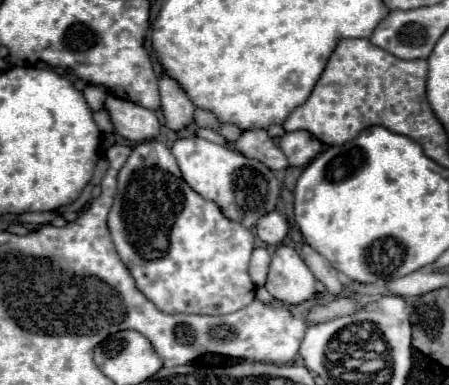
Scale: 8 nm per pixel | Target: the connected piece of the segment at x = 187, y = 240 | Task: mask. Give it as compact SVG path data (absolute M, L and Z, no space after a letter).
M156 139L138 143L120 169L114 205L108 215L108 229L116 253L130 269L136 287L164 313L224 315L254 301L254 283L248 277L248 261L254 249L252 231L226 219L216 203L194 193L182 179L170 149Z

